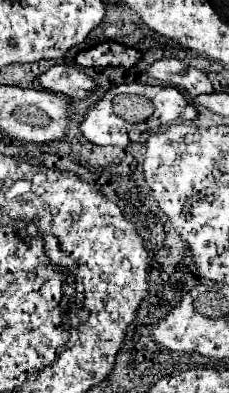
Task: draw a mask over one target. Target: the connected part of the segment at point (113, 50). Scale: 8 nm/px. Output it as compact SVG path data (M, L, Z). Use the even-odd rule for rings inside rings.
M104 41L98 47L80 51L76 55L76 65L80 67L132 67L140 59L136 49L130 49L116 41Z

